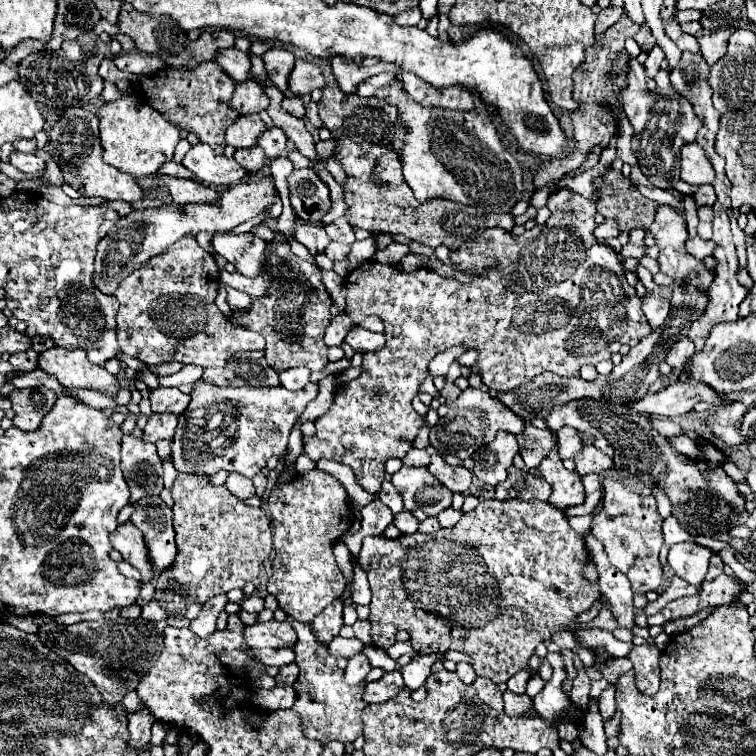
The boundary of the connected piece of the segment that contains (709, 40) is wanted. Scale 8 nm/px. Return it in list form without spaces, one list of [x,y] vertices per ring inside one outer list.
[[[726,28],[726,30],[710,32],[710,34],[698,38],[700,52],[702,52],[702,56],[706,58],[706,62],[708,62],[710,66],[714,66],[714,64],[726,54],[726,46],[728,46],[730,34],[732,34],[732,30]]]

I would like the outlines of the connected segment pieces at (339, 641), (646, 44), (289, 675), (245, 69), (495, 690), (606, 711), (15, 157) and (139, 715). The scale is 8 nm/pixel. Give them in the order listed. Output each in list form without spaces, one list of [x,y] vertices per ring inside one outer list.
[[[336,636],[330,644],[328,644],[328,650],[334,658],[350,658],[350,656],[356,656],[358,652],[364,650],[364,644],[358,640],[358,638],[342,638],[342,636]]]
[[[644,24],[642,28],[640,28],[640,32],[634,36],[634,40],[640,44],[640,48],[642,50],[646,50],[646,52],[650,52],[654,46],[656,46],[656,40],[654,40],[654,36],[652,36],[652,32],[650,32],[650,28]]]
[[[292,662],[290,666],[284,666],[284,668],[280,668],[280,674],[278,674],[278,684],[280,686],[294,686],[294,682],[298,680],[298,672],[300,672],[300,668],[298,668],[298,664],[296,662]]]
[[[228,48],[218,52],[216,62],[230,74],[230,78],[234,82],[246,82],[250,78],[250,54],[248,52],[240,52],[236,48]]]
[[[478,676],[473,683],[473,686],[477,691],[479,699],[484,704],[488,704],[488,706],[498,712],[503,711],[503,693],[500,691],[497,684],[494,684],[494,682],[489,678]]]
[[[608,684],[606,690],[600,696],[600,714],[604,720],[612,718],[616,712],[616,702],[614,702],[614,684]]]
[[[14,150],[10,154],[10,164],[16,166],[18,170],[26,172],[26,174],[36,174],[36,172],[44,170],[44,160],[40,160],[34,154],[24,154],[24,152],[18,152],[18,150]]]
[[[142,710],[128,716],[128,730],[130,730],[128,748],[132,752],[140,754],[150,746],[150,728],[154,722],[156,720],[154,716],[150,716],[150,710]]]

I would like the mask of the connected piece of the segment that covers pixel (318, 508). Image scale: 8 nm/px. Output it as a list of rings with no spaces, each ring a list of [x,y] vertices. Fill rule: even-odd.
[[[314,468],[296,476],[294,482],[274,488],[268,504],[274,532],[272,570],[276,568],[268,580],[268,592],[278,598],[280,608],[292,618],[312,624],[328,602],[342,596],[342,572],[334,562],[332,544],[350,530],[354,520],[348,492],[340,480]],[[318,474],[322,474],[320,482]]]

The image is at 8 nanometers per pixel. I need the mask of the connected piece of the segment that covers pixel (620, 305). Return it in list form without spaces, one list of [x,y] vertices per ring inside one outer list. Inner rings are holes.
[[[608,168],[592,180],[592,198],[582,198],[568,188],[552,192],[548,198],[548,222],[526,230],[518,238],[512,238],[510,232],[502,228],[486,228],[478,238],[466,240],[458,252],[450,254],[450,260],[457,265],[457,270],[474,274],[474,282],[470,284],[444,278],[428,268],[404,272],[390,264],[372,260],[354,268],[346,278],[346,314],[355,325],[359,325],[359,316],[378,316],[386,326],[386,344],[376,352],[364,354],[362,374],[356,380],[336,388],[336,398],[330,410],[314,422],[316,434],[302,436],[304,454],[308,458],[330,458],[348,464],[364,490],[378,492],[384,482],[386,460],[404,458],[418,434],[422,418],[412,408],[412,398],[426,380],[428,364],[436,354],[456,344],[478,348],[480,358],[474,372],[482,374],[486,386],[498,392],[512,392],[544,372],[554,372],[558,376],[580,376],[582,364],[610,360],[622,344],[628,344],[632,338],[648,336],[652,330],[642,312],[642,302],[636,290],[626,280],[622,256],[616,254],[606,242],[592,236],[596,228],[594,214],[600,182],[606,174]],[[496,260],[500,262],[500,268],[486,272],[486,268]]]

